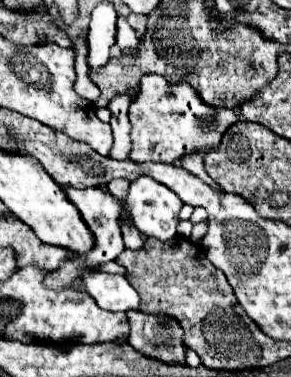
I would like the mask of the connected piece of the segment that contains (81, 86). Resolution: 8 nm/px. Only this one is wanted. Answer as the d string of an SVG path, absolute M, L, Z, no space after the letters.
M80 43L78 49L76 49L76 83L74 83L74 89L80 97L84 99L90 99L92 103L98 101L100 97L100 89L96 83L90 81L88 77L88 65L86 65L86 43Z

